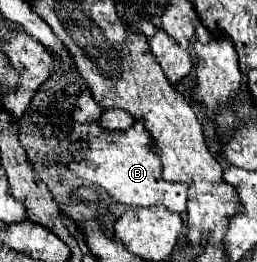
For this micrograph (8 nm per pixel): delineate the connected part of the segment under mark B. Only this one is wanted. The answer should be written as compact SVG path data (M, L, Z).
M135 121L121 133L109 133L101 129L99 123L81 123L73 127L75 133L69 133L63 139L57 155L57 161L79 173L89 183L103 187L115 201L125 205L165 205L169 211L183 213L187 209L187 185L167 183L161 175L161 159L155 151L153 139L149 139L149 131L141 121Z

